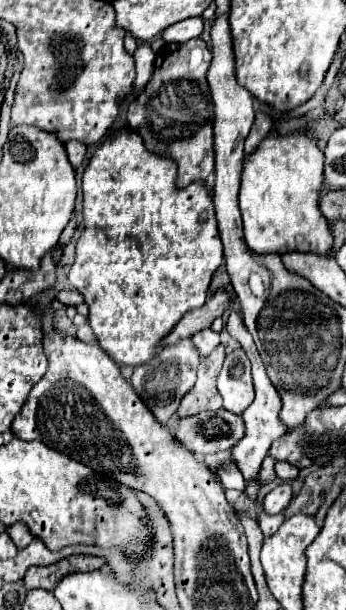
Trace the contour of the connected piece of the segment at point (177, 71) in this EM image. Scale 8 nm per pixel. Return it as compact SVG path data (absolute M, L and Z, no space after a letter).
M200 37L186 43L166 43L156 53L152 79L130 103L126 113L128 129L142 137L146 149L158 157L172 159L178 165L176 187L188 187L194 181L206 181L208 175L214 173L214 105L206 81L210 61L212 55Z

